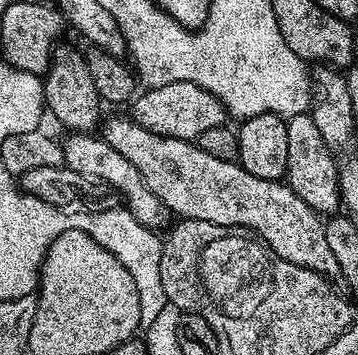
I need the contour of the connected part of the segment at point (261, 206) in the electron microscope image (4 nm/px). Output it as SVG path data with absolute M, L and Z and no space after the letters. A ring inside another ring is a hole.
M132 116L113 117L100 126L100 136L105 138L123 159L131 159L135 171L143 175L143 183L168 207L170 214L181 219L199 219L212 225L226 225L234 231L248 231L256 235L277 257L287 263L295 263L299 267L307 267L327 278L340 278L339 263L335 263L335 255L327 243L327 235L322 218L284 180L272 181L259 179L259 175L251 175L237 161L215 159L215 155L207 155L192 141L171 139L167 135L155 135L155 131L147 131L147 127L138 125Z

